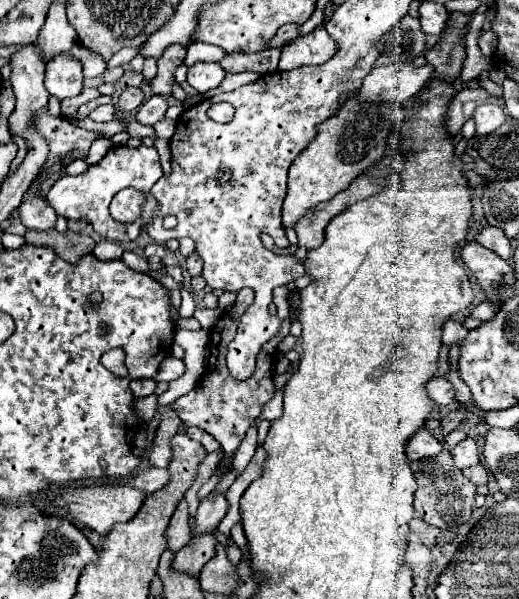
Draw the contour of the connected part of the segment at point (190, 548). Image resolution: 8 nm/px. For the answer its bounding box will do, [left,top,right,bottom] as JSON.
[171,534,217,578]

